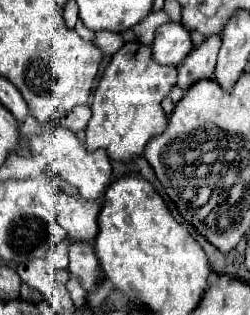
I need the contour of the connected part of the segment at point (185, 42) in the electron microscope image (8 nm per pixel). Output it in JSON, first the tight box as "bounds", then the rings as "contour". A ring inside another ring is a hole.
{"bounds":[151,22,193,66],"contour":[[[169,22],[157,30],[151,50],[153,50],[153,60],[157,60],[159,64],[179,66],[185,54],[193,50],[193,42],[189,32],[181,24]]]}

